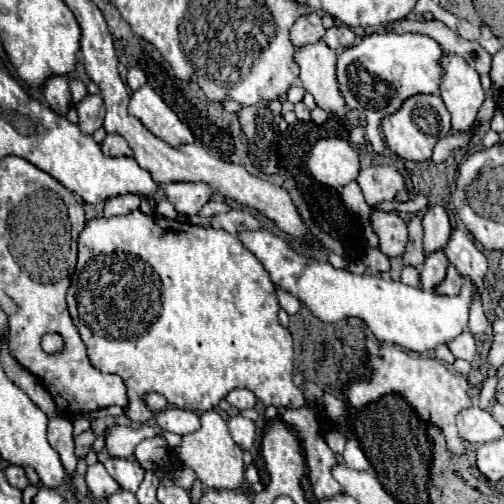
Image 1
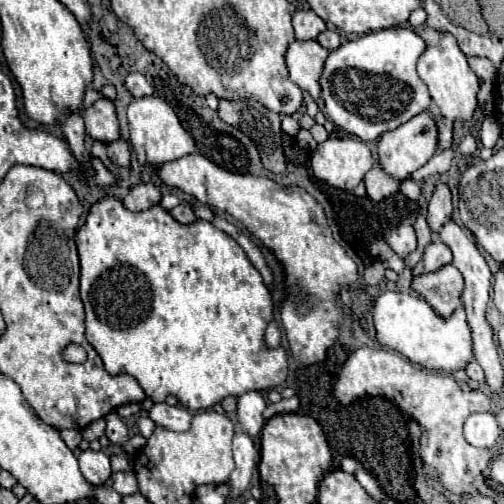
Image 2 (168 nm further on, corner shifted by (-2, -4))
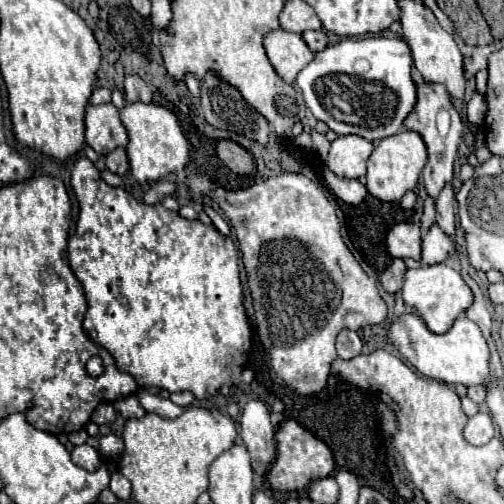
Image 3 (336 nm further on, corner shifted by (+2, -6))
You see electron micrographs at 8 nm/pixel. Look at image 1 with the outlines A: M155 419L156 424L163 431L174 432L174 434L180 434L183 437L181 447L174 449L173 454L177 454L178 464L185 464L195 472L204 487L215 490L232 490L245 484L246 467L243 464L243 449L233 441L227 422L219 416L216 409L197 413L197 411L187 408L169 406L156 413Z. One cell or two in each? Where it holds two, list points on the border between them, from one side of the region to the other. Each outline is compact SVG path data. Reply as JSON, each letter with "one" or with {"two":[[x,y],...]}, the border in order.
{"A":{"two":[[200,413],[200,426],[195,431],[181,436]]}}

